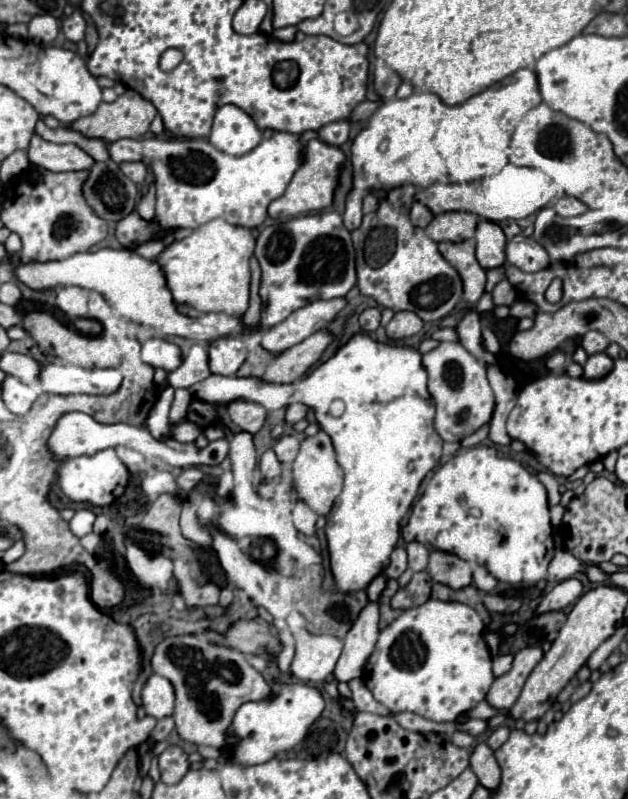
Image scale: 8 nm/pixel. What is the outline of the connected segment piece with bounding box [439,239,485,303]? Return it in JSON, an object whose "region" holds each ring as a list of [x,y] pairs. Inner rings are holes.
{"region":[[[475,239],[461,243],[439,243],[439,253],[459,271],[463,279],[463,299],[467,303],[477,303],[485,289],[485,271],[475,259]]]}

